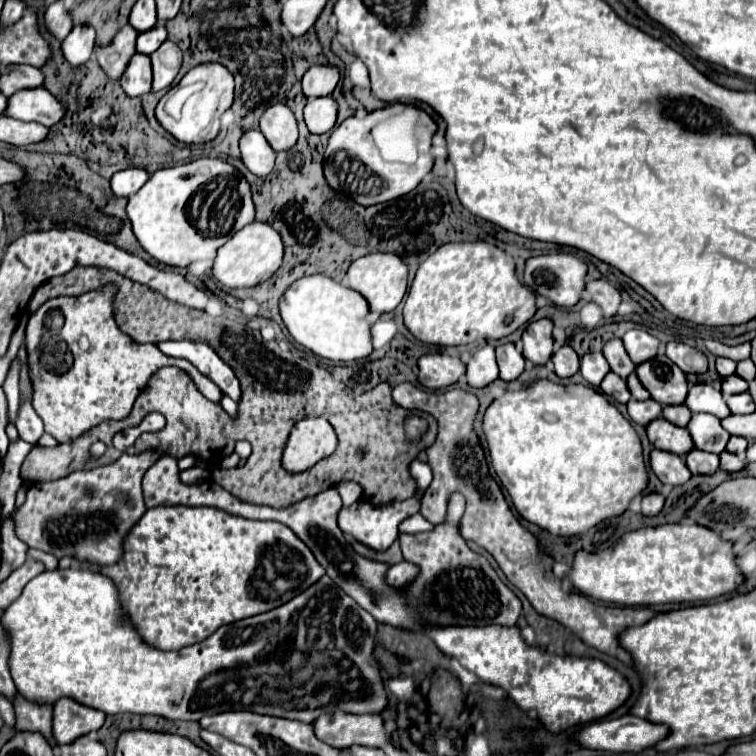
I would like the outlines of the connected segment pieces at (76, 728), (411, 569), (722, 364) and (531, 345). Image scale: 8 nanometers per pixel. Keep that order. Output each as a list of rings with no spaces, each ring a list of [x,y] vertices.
[[[60,699],[54,705],[54,737],[60,745],[98,731],[106,721],[106,713],[84,707],[72,699]]]
[[[402,561],[402,563],[396,563],[394,567],[388,569],[386,583],[394,585],[398,589],[406,589],[416,577],[418,577],[418,567],[414,567],[414,563]]]
[[[718,357],[718,359],[716,359],[716,369],[718,369],[720,377],[734,375],[734,373],[736,373],[736,361],[730,361],[730,359],[724,359],[724,357]]]
[[[538,319],[528,325],[528,329],[522,335],[524,345],[524,357],[532,361],[534,365],[544,365],[552,357],[554,339],[552,339],[552,321],[550,319]]]

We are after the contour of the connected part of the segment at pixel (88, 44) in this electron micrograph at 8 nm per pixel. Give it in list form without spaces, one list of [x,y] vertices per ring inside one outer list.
[[[76,25],[70,35],[64,39],[62,43],[62,51],[66,61],[72,67],[84,65],[92,53],[94,53],[94,45],[96,45],[96,31],[90,25]]]

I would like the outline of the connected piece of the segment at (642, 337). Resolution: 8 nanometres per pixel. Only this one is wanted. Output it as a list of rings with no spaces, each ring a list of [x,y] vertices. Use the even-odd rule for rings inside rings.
[[[632,329],[624,335],[622,339],[630,359],[640,365],[644,363],[646,359],[654,359],[654,355],[658,355],[658,347],[660,347],[660,341],[656,337],[652,337],[650,333],[642,331],[642,329]]]

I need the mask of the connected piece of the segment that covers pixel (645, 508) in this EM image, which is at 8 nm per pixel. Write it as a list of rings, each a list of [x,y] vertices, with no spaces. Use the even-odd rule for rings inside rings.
[[[650,493],[650,495],[644,495],[642,497],[642,515],[646,517],[654,517],[662,511],[664,507],[664,497],[658,495],[658,493]]]

